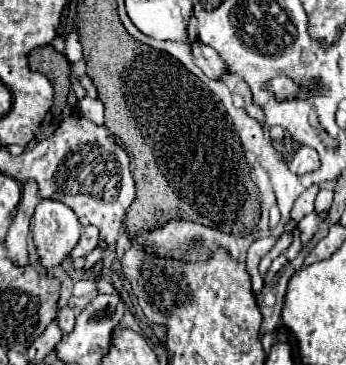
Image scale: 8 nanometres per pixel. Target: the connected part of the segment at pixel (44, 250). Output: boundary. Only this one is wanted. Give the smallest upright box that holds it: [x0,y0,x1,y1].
[33,199,81,269]

